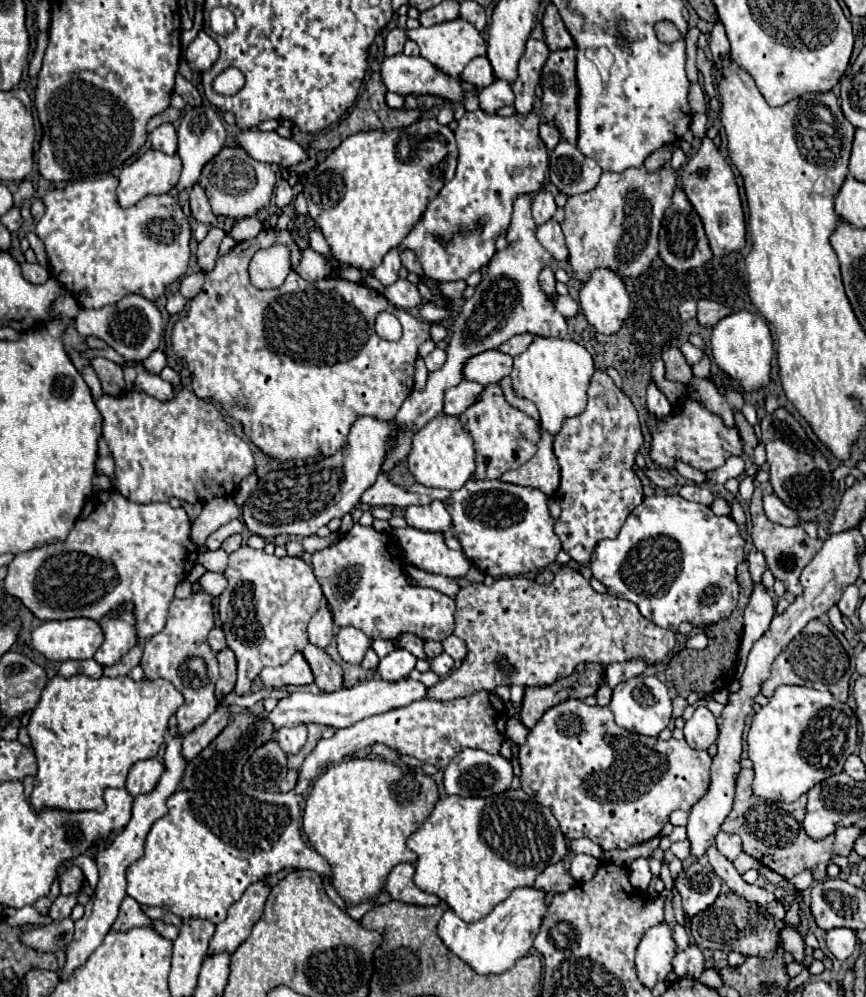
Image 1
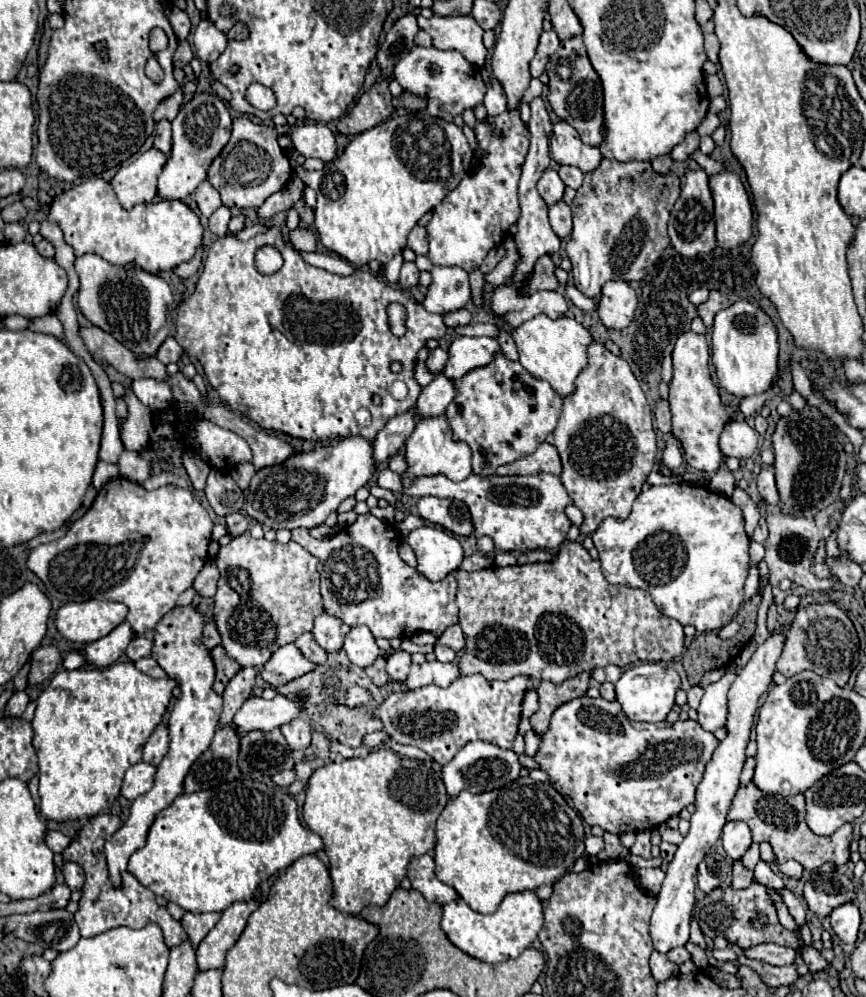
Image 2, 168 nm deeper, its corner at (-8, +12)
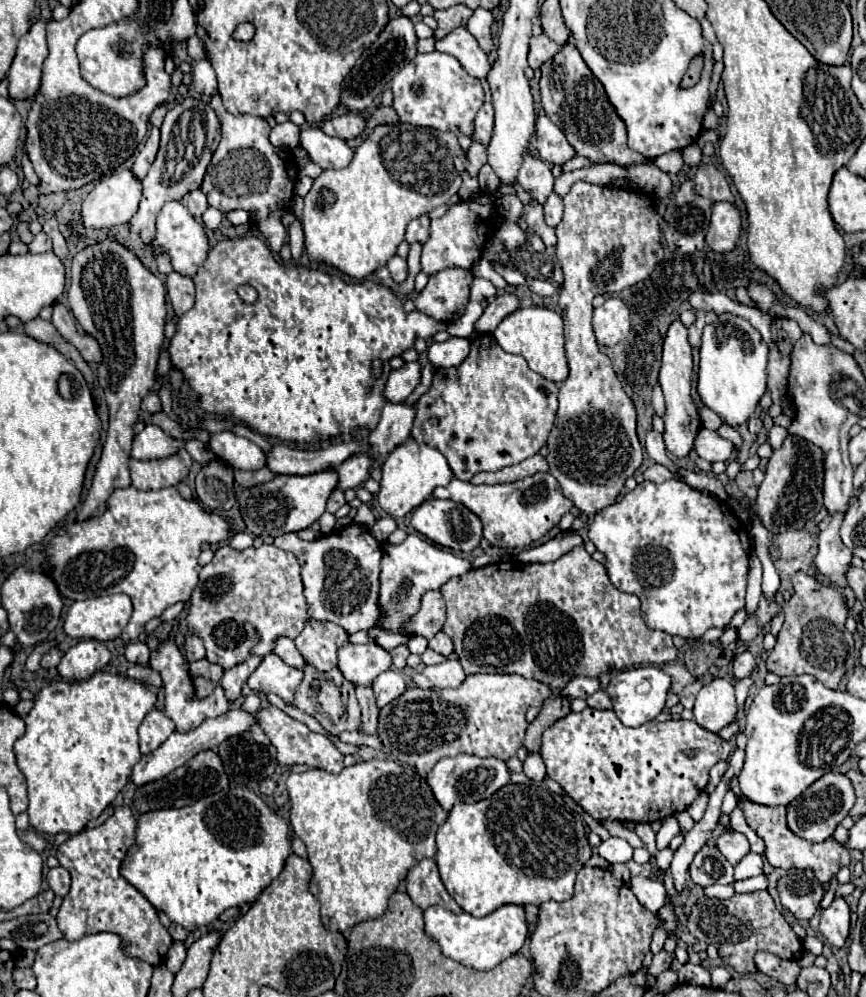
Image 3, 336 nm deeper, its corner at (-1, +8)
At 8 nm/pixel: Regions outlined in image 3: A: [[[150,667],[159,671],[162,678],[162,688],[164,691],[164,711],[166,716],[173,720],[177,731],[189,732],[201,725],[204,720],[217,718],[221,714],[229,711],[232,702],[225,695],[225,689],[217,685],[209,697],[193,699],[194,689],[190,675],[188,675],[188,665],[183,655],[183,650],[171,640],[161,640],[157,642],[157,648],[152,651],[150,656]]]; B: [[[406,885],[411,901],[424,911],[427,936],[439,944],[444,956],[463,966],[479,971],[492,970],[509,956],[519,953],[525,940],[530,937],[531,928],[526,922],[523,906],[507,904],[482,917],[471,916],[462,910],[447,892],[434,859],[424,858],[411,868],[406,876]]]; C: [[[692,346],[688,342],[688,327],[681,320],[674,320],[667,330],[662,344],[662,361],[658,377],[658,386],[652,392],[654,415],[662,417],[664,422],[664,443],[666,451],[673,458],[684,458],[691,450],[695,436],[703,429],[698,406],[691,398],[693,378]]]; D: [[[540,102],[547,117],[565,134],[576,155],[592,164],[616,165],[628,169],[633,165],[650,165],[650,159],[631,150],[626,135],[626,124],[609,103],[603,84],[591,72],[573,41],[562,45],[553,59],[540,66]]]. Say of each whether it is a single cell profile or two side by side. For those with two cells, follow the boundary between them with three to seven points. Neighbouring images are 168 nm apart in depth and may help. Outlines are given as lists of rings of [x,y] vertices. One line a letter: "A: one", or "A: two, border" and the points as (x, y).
A: one
B: two, border (424, 911), (434, 904), (442, 905), (455, 913), (464, 911)
C: two, border (659, 385), (665, 403), (662, 417)
D: one

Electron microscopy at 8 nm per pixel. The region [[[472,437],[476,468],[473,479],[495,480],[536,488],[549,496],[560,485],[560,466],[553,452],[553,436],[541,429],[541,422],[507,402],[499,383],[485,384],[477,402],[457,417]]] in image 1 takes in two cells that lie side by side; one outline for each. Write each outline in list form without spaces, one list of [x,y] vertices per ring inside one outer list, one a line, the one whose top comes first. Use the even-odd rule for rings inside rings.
[[[499,383],[483,385],[477,402],[465,408],[457,419],[464,431],[472,437],[476,462],[473,473],[475,480],[499,479],[508,470],[526,464],[537,452],[541,439],[541,422],[508,403]]]
[[[542,430],[536,454],[526,464],[508,470],[499,479],[517,486],[536,488],[553,496],[560,485],[560,478],[560,466],[553,452],[553,436]]]

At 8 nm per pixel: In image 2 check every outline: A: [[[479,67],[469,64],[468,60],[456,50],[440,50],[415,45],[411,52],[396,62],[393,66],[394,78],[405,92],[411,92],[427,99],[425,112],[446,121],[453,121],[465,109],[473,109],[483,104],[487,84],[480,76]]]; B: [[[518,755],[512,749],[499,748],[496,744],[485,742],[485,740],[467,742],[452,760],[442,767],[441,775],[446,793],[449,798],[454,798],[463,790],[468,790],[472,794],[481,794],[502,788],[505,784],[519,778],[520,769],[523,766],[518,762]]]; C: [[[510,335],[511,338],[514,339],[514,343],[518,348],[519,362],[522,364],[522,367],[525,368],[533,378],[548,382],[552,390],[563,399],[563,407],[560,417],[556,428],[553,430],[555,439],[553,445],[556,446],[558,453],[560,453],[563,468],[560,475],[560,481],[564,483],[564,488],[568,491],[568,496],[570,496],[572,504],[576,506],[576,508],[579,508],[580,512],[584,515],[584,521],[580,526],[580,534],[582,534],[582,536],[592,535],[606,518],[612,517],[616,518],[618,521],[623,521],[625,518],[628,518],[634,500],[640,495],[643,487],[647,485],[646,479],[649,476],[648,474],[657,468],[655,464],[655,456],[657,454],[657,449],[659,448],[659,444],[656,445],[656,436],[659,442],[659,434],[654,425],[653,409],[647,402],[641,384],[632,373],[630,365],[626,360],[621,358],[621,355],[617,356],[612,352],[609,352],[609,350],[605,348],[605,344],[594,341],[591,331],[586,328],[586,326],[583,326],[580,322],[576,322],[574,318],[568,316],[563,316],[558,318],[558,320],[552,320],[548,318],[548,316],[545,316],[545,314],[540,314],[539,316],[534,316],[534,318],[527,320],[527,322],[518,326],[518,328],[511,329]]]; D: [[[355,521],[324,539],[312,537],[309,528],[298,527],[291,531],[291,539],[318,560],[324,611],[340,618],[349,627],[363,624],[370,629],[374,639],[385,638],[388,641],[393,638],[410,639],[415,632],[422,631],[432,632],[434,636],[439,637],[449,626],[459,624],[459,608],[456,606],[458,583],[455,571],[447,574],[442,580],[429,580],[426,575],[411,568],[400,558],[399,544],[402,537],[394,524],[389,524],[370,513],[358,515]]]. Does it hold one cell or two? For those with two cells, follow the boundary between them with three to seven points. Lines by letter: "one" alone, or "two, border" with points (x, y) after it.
A: one
B: one
C: two, border (593, 340), (587, 348), (587, 365), (575, 379), (575, 390), (562, 398)
D: one

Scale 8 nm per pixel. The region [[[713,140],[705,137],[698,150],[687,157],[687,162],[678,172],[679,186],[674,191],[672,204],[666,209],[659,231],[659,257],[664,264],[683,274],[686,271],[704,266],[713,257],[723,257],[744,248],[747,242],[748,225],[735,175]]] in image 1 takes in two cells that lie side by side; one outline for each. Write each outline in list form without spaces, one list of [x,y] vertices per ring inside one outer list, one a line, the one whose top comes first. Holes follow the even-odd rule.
[[[707,137],[702,139],[698,150],[694,150],[687,157],[687,162],[679,170],[678,180],[689,202],[700,215],[713,257],[723,257],[745,247],[748,225],[729,161],[724,158],[712,141]]]
[[[680,185],[674,191],[672,204],[666,209],[659,231],[659,257],[664,264],[683,274],[686,271],[704,266],[713,258],[700,215],[689,202],[683,187]]]

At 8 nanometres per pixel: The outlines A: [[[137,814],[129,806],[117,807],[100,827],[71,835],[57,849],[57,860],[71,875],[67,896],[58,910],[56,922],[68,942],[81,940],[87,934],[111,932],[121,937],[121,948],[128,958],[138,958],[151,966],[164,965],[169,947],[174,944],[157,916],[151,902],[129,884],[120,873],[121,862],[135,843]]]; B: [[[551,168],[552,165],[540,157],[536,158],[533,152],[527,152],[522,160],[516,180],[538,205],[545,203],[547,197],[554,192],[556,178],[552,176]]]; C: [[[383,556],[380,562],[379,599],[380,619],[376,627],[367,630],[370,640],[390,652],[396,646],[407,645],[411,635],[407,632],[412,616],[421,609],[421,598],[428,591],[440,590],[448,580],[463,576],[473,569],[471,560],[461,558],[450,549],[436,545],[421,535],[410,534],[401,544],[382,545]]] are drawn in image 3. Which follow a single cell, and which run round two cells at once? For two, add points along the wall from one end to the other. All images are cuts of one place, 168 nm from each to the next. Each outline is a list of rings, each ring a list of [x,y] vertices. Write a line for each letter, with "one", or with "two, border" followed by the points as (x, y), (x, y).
A: one
B: one
C: one

